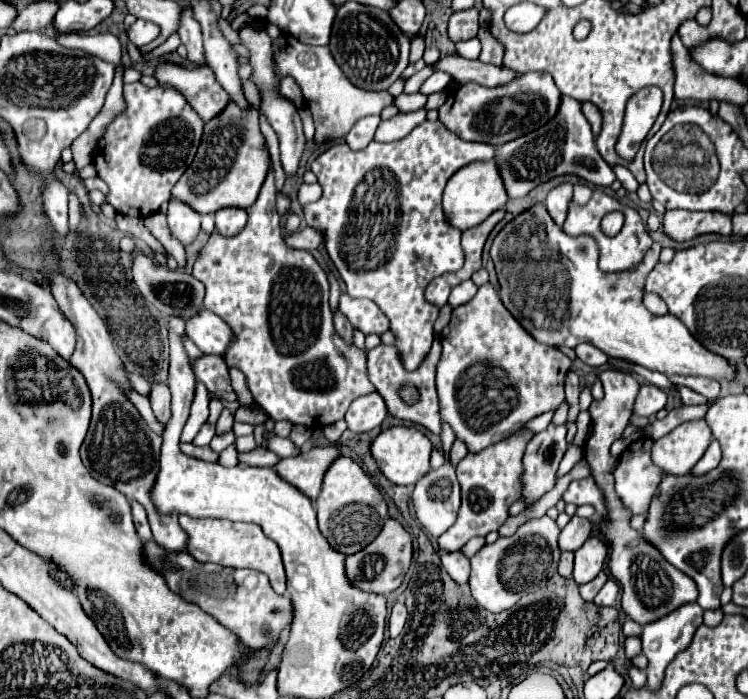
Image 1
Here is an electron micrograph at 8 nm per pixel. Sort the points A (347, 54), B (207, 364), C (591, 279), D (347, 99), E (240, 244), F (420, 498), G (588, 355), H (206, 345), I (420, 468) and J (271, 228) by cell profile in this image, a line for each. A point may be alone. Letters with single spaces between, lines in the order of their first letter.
A
B
C
D
E J
F
G
H
I

